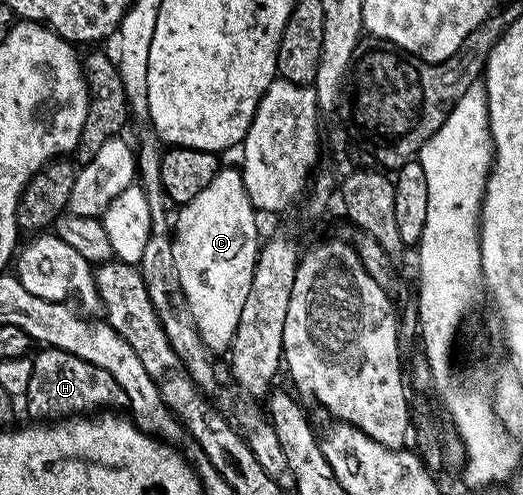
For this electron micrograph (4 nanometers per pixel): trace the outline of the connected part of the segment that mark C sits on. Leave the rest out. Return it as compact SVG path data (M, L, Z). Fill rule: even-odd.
M222 166L203 193L180 204L171 227L175 270L187 299L198 335L210 352L230 350L239 325L239 313L251 293L251 277L259 254L259 212L245 191L236 166Z

